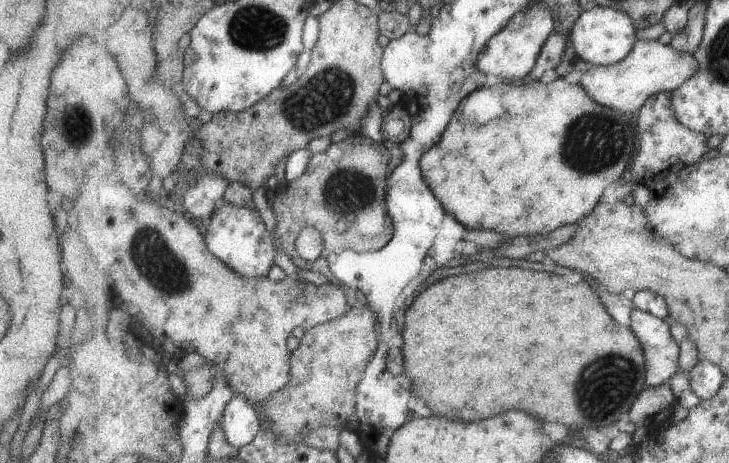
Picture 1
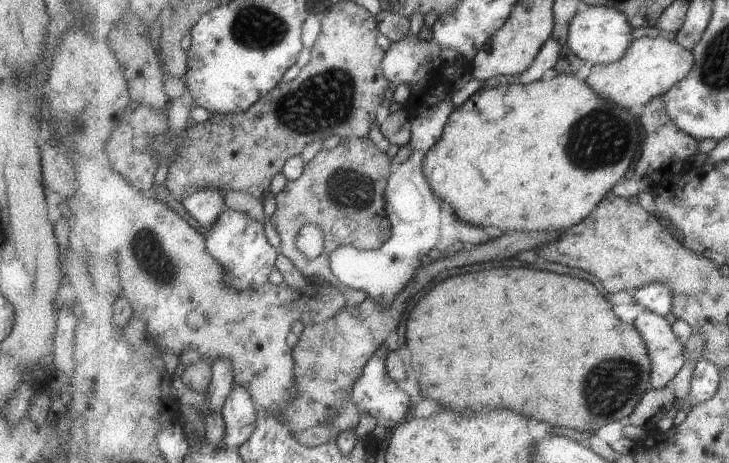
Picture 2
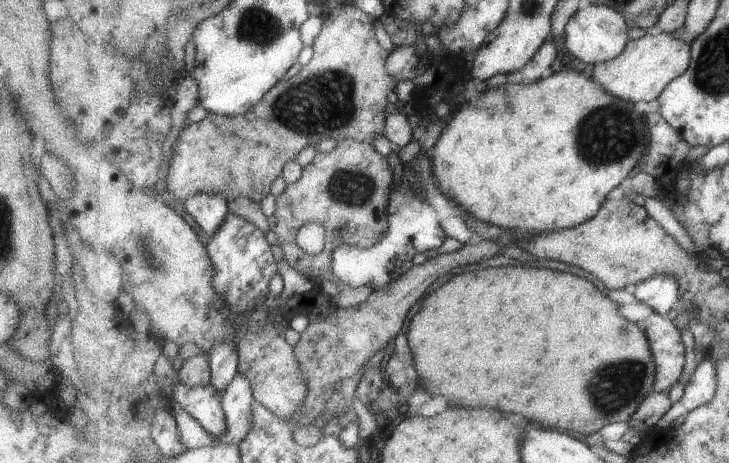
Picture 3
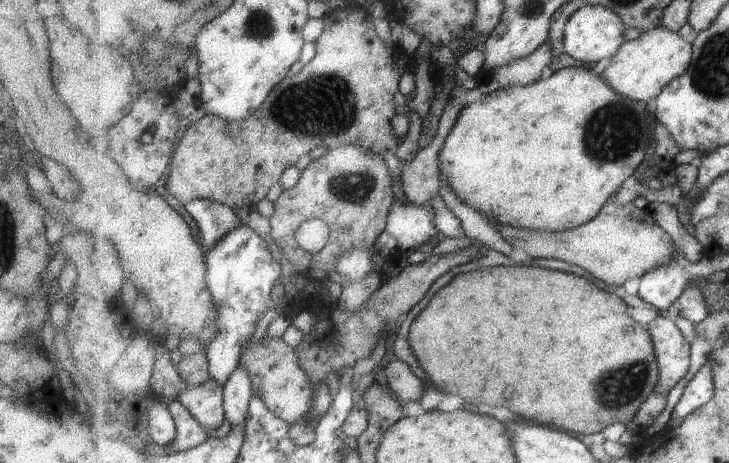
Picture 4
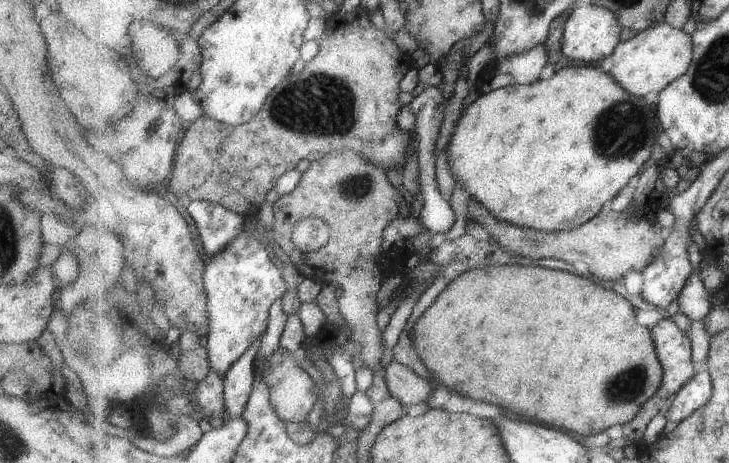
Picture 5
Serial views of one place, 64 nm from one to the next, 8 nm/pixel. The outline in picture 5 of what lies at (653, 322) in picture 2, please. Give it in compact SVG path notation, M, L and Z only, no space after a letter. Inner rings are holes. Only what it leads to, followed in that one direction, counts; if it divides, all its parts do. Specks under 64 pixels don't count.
M667 315L657 322L657 326L653 326L652 332L659 360L665 370L656 397L665 400L671 394L678 393L696 375L692 340Z

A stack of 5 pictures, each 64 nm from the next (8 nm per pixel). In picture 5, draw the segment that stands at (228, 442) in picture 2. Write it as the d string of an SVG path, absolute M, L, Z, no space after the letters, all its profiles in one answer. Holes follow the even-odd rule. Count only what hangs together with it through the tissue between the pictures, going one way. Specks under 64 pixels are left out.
M261 338L255 340L251 348L239 358L224 376L226 410L230 416L243 416L256 381L255 360L261 350Z

